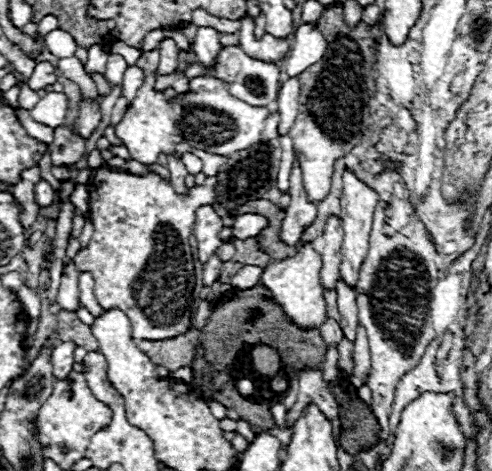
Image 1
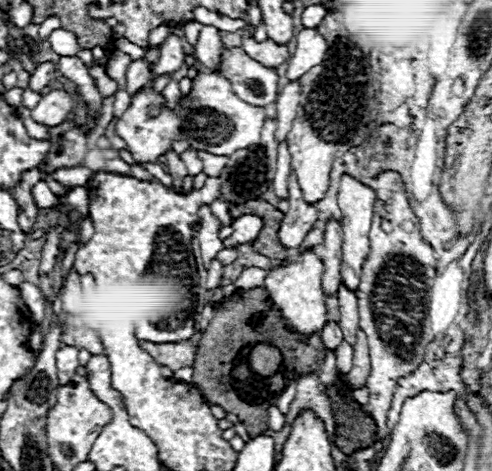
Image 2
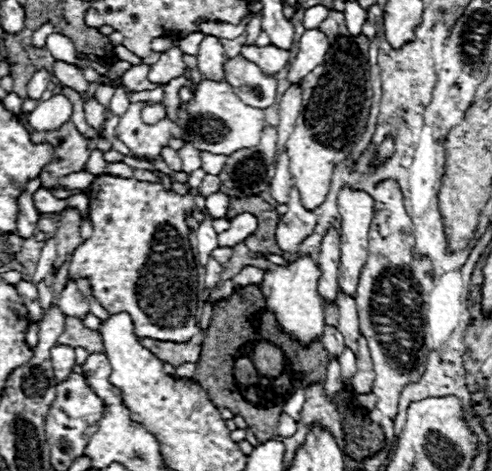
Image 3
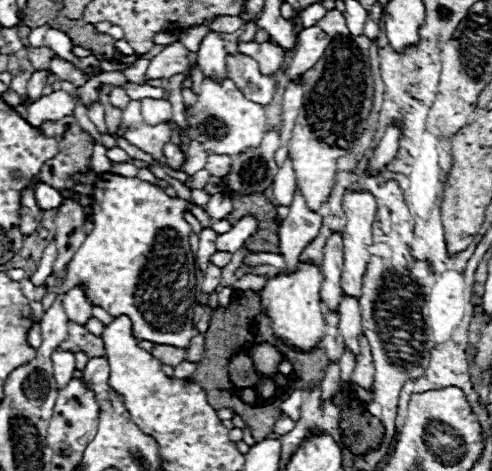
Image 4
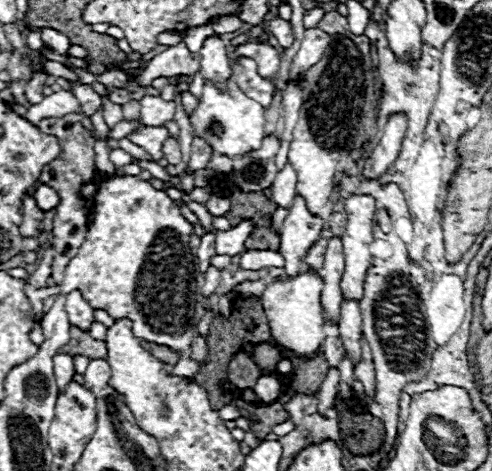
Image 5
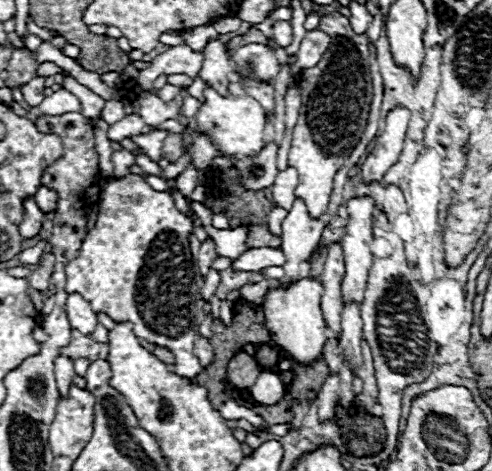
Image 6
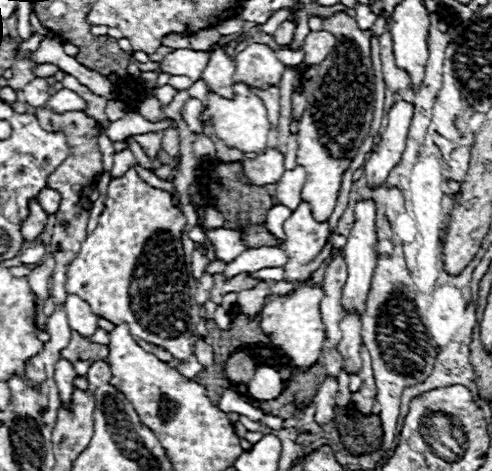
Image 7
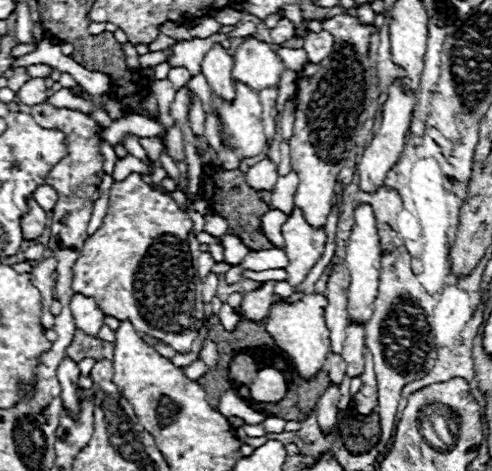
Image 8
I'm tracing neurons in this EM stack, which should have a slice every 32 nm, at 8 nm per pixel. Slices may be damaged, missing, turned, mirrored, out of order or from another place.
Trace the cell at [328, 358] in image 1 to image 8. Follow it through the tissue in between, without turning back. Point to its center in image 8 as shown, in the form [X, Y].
[327, 407]

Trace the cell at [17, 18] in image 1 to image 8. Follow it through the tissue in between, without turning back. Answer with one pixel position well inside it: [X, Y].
[2, 7]

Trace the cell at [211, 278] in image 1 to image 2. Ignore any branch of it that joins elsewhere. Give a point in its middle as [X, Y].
[215, 272]

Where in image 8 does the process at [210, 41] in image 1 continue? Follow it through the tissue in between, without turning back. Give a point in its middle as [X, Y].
[217, 66]

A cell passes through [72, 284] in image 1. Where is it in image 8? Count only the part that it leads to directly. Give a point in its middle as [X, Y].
[89, 318]

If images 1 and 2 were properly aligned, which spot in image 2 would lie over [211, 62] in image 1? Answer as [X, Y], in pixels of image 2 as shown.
[212, 60]

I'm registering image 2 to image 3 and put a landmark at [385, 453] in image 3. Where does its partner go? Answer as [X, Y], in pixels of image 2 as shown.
[379, 446]

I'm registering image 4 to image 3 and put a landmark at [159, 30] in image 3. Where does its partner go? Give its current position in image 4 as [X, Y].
[159, 24]

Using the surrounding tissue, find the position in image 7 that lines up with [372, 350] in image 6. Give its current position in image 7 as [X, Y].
[371, 350]

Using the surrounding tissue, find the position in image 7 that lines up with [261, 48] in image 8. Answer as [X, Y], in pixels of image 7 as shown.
[263, 52]

